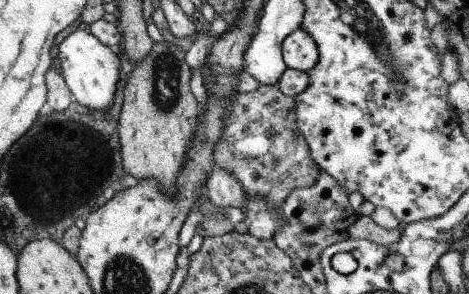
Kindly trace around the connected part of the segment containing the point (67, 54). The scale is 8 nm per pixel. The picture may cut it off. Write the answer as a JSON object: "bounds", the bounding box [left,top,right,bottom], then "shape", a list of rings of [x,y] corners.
{"bounds":[56,24,127,111],"shape":[[[78,24],[77,29],[57,47],[56,53],[60,59],[63,80],[74,102],[93,111],[97,109],[103,111],[113,106],[115,91],[122,85],[127,68],[124,59],[118,57],[107,45],[103,45],[97,37],[91,35],[87,27]]]}

